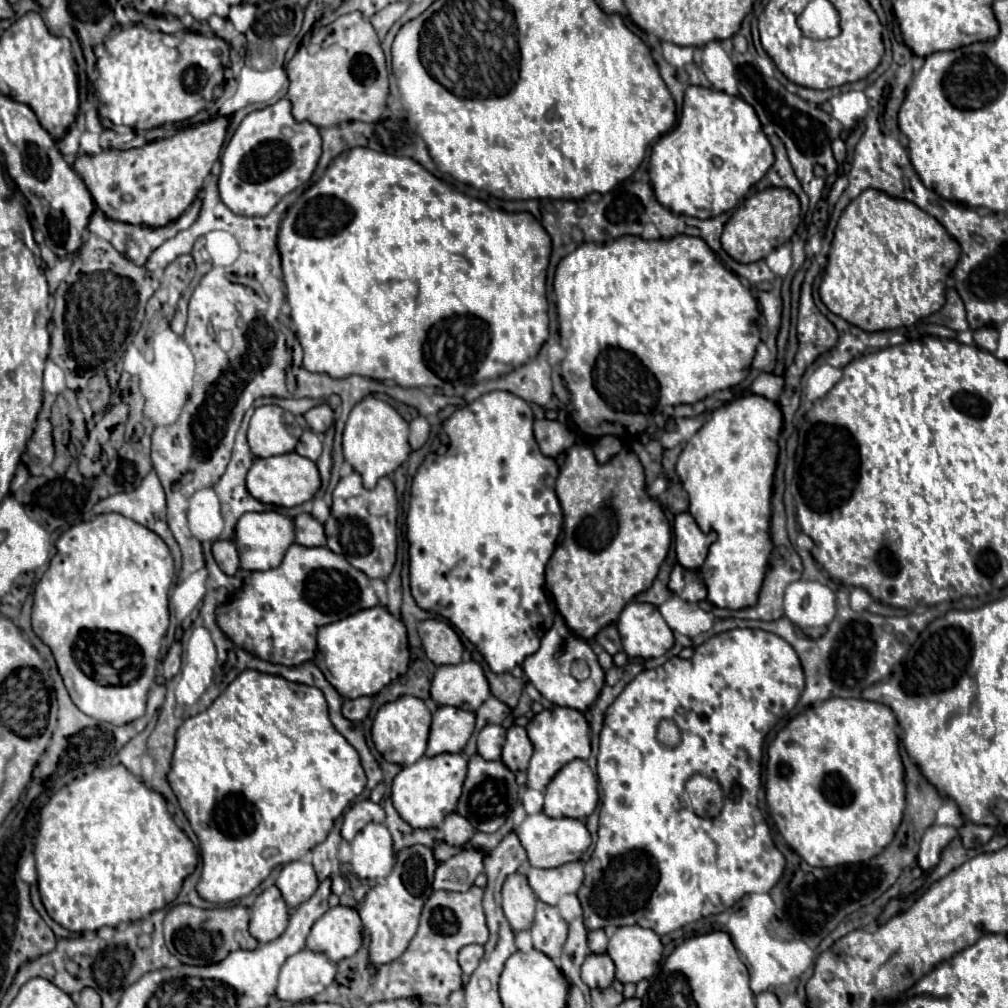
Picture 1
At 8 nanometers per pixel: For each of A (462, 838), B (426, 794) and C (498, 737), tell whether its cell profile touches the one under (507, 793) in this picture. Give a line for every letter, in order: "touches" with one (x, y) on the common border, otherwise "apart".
A: touches (466, 819)
B: touches (462, 784)
C: touches (487, 759)

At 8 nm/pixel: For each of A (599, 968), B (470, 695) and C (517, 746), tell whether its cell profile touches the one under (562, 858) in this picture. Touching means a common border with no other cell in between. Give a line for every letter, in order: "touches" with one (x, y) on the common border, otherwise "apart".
A: apart
B: apart
C: apart

